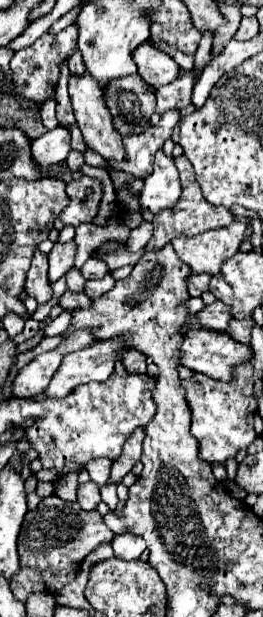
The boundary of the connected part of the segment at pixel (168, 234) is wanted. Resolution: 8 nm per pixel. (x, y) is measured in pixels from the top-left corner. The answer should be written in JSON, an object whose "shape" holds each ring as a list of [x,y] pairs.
{"shape":[[[178,156],[174,158],[176,162],[176,168],[180,172],[180,182],[182,182],[182,200],[170,210],[170,212],[160,212],[158,216],[154,216],[152,224],[154,224],[154,232],[152,232],[152,238],[148,240],[144,252],[154,252],[158,248],[164,248],[168,242],[172,242],[174,238],[178,236],[198,236],[202,232],[208,232],[208,230],[216,230],[216,228],[226,228],[230,226],[236,216],[230,208],[224,208],[224,206],[214,206],[210,204],[204,196],[202,196],[202,190],[194,178],[194,170],[192,170],[192,164],[186,156]]]}

